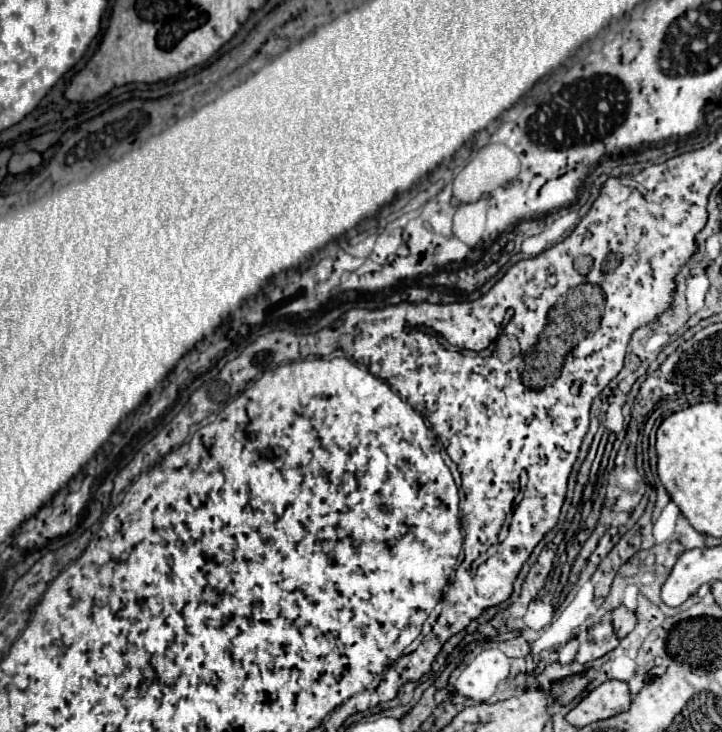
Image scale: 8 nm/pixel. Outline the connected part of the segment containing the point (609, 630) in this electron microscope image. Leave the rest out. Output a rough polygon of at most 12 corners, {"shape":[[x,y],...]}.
{"shape":[[611,621],[595,623],[575,657],[589,663],[619,645]]}

